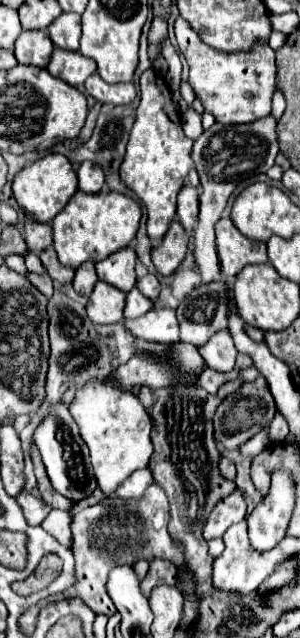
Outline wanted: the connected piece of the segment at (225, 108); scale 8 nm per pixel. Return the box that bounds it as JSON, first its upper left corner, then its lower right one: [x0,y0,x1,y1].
[174,16,276,124]

